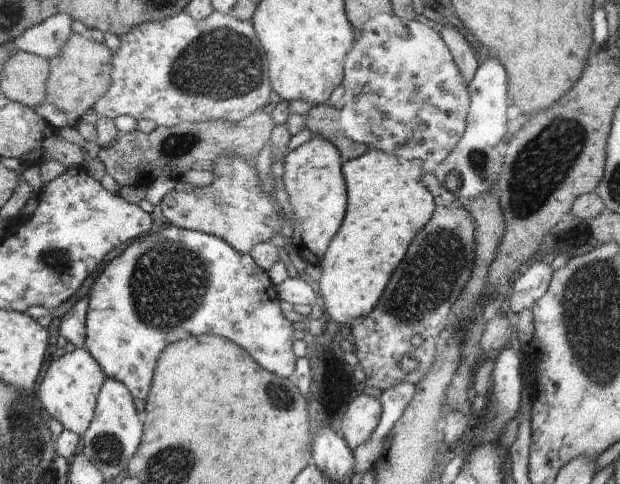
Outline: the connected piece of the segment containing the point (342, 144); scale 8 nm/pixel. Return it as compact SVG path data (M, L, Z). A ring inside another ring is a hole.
M329 103L319 104L309 110L306 127L313 135L329 140L339 150L343 161L361 157L371 149L368 145L353 141L343 131L339 110Z

